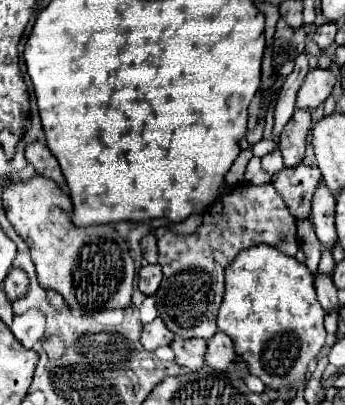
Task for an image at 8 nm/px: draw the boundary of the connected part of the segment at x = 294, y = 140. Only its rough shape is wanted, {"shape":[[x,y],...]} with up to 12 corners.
{"shape":[[296,109],[280,135],[286,167],[302,163],[310,113]]}

